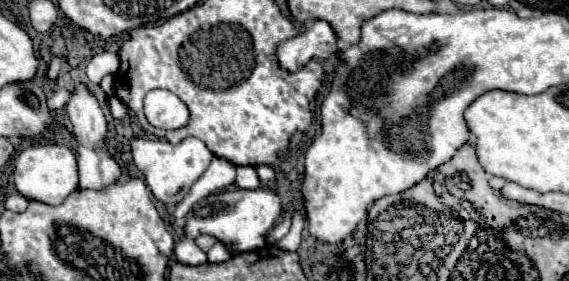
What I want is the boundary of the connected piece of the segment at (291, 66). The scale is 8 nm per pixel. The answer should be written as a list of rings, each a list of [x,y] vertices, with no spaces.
[[[315,19],[299,35],[277,45],[277,63],[285,71],[299,71],[311,59],[327,59],[337,53],[337,39],[327,21]]]

